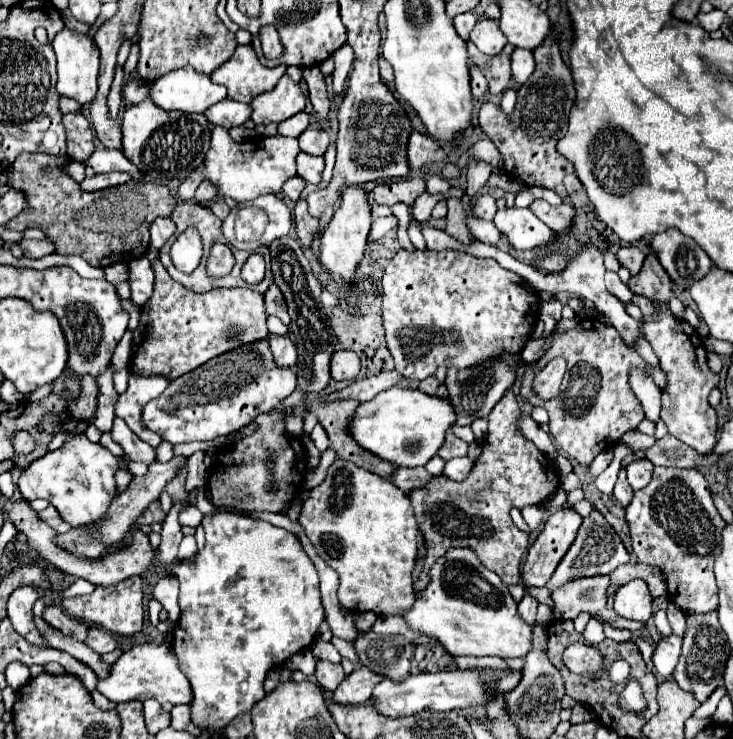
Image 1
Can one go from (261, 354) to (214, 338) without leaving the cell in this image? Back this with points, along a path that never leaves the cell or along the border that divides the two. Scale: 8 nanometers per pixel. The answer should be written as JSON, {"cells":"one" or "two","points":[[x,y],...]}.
{"cells":"two","points":[[171,381],[186,375],[188,372],[204,364],[204,362],[224,352],[239,348],[242,344],[249,344],[250,342],[270,337]]}

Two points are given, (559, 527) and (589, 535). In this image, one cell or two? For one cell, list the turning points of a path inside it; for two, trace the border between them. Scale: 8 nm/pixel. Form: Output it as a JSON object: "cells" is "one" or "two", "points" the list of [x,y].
{"cells":"two","points":[[545,586],[551,580],[558,564],[560,564],[566,552],[568,552],[570,546],[574,543],[579,529],[582,527],[583,519]]}

